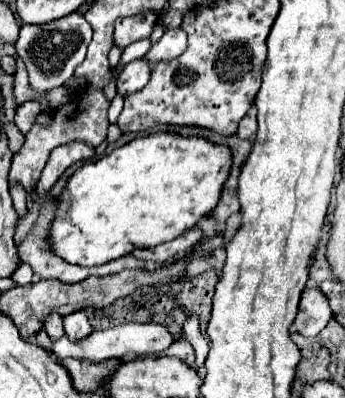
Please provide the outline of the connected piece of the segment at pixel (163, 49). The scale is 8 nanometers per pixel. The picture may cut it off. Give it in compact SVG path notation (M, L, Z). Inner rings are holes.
M182 28L166 30L164 36L150 48L150 52L144 58L148 58L152 64L156 64L160 60L178 58L186 50L186 38L188 36L186 36L186 32Z

